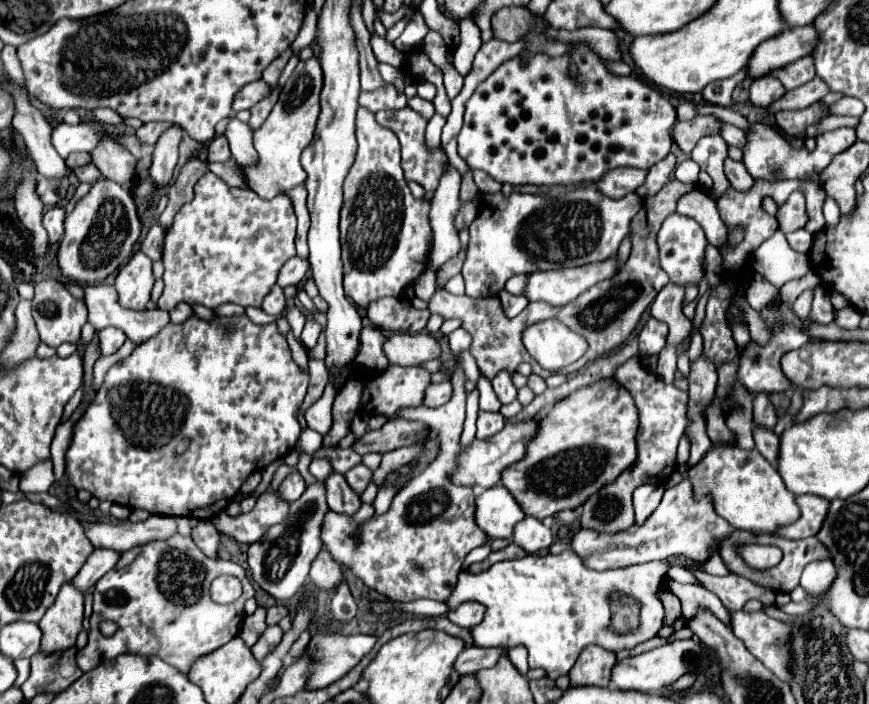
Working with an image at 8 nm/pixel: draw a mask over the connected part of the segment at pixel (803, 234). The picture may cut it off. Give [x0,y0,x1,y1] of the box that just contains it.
[785,228,813,252]

